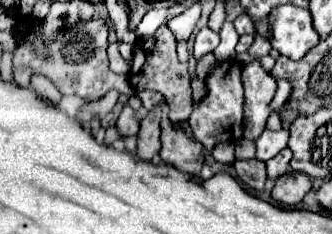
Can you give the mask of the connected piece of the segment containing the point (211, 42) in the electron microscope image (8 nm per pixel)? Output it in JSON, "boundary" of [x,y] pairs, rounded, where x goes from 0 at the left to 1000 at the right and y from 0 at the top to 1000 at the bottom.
{"boundary":[[[611,115],[611,124],[593,141],[587,184],[581,184],[581,235],[587,235],[587,252],[599,261],[605,244],[642,226],[654,192],[660,192],[660,150],[654,150],[648,132],[636,132],[630,115]]]}

